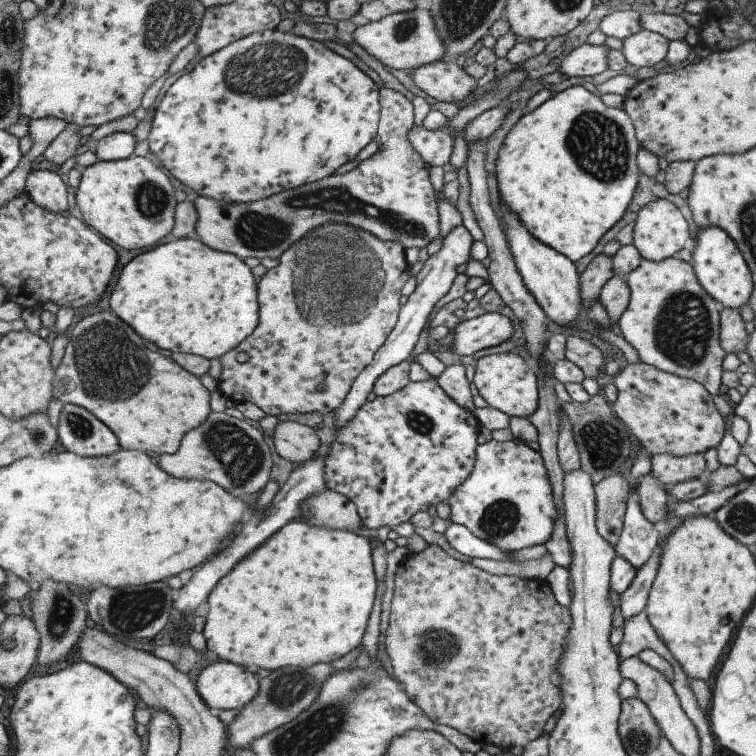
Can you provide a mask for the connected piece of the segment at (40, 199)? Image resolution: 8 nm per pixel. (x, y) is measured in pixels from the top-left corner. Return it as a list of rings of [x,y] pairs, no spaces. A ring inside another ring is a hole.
[[[31,167],[25,178],[24,192],[43,210],[57,214],[67,212],[67,188],[56,172]]]

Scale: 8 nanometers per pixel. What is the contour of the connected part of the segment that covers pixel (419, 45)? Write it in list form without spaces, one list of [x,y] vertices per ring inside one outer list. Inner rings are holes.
[[[414,7],[409,12],[398,12],[384,16],[378,21],[368,21],[363,26],[356,26],[351,34],[353,42],[371,58],[381,62],[391,70],[408,70],[435,61],[445,54],[445,46],[437,36],[433,19],[428,10]]]

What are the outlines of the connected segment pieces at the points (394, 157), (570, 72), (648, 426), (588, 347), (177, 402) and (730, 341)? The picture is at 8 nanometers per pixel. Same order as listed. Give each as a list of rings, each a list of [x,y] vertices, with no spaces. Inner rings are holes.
[[[383,87],[379,89],[379,108],[381,110],[379,110],[376,138],[380,145],[373,156],[362,160],[357,167],[348,172],[333,173],[313,184],[306,184],[293,190],[282,190],[279,194],[253,202],[223,203],[197,195],[193,202],[196,210],[194,237],[211,250],[231,253],[240,259],[251,256],[259,260],[278,259],[291,244],[325,224],[353,226],[357,230],[373,234],[381,242],[389,242],[389,240],[399,242],[404,250],[412,247],[420,249],[432,240],[439,239],[437,203],[427,176],[428,167],[407,140],[407,133],[413,127],[412,104],[401,93]]]
[[[587,43],[574,48],[559,63],[559,72],[567,78],[583,78],[593,76],[607,70],[607,52],[605,44],[588,45]]]
[[[627,363],[612,377],[617,399],[610,408],[650,456],[689,456],[717,448],[724,433],[724,420],[701,384],[645,363]]]
[[[569,335],[565,342],[564,358],[573,362],[584,378],[595,379],[604,368],[601,352],[585,338]]]
[[[110,310],[81,318],[69,332],[63,357],[54,370],[53,396],[63,403],[75,404],[91,412],[99,422],[113,431],[120,448],[155,454],[175,454],[181,438],[207,418],[209,391],[194,376],[171,358],[149,350],[145,342]]]
[[[738,310],[719,311],[719,346],[725,354],[736,354],[745,350],[747,334],[744,329],[743,320]]]

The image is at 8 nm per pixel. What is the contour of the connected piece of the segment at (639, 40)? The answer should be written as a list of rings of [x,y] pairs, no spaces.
[[[641,29],[622,40],[620,51],[628,64],[653,67],[665,58],[667,42],[661,34]]]

